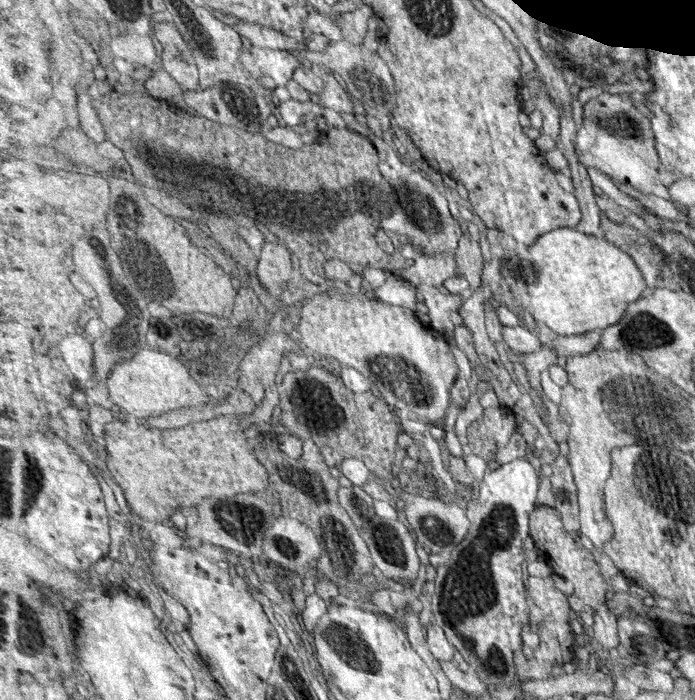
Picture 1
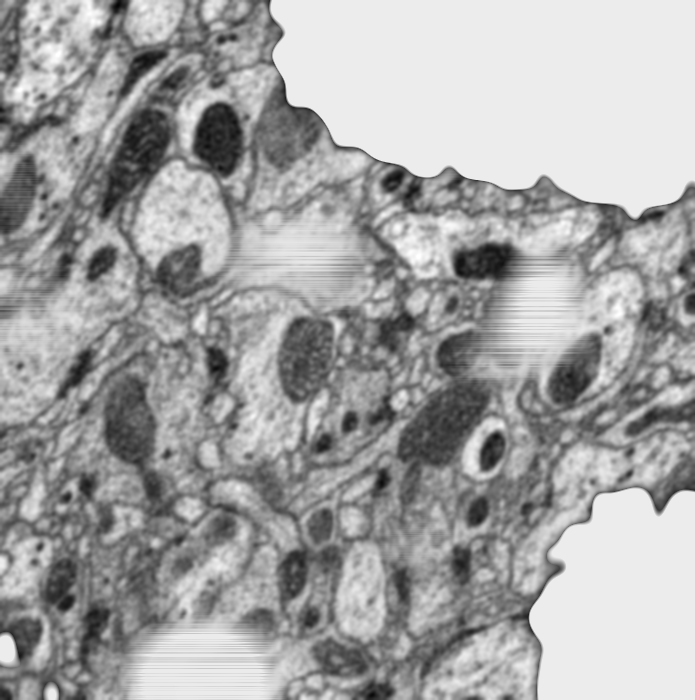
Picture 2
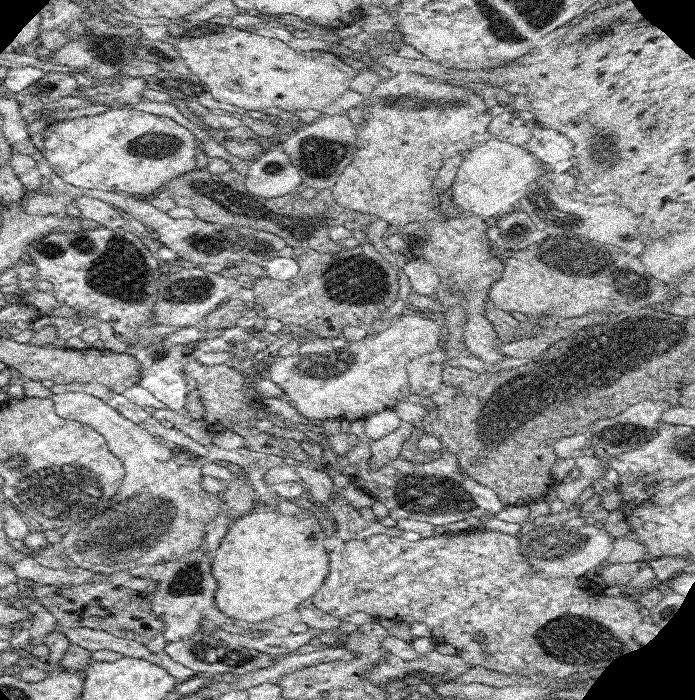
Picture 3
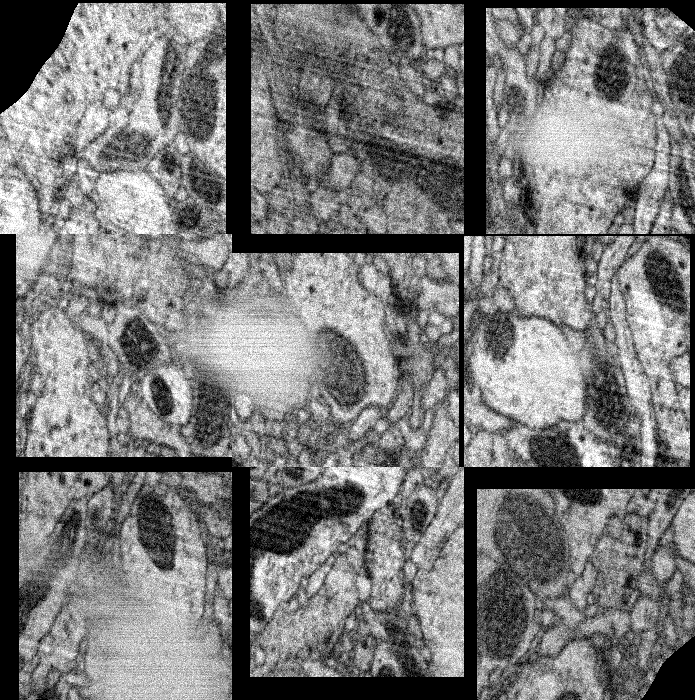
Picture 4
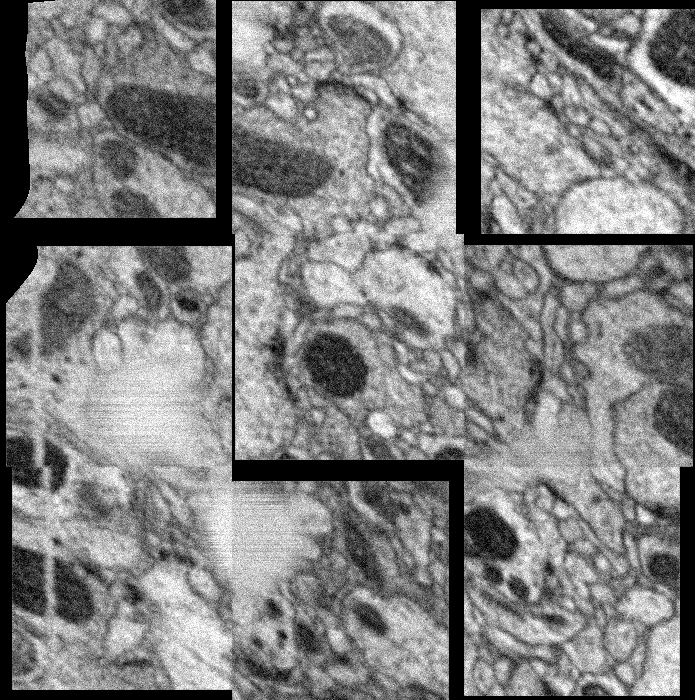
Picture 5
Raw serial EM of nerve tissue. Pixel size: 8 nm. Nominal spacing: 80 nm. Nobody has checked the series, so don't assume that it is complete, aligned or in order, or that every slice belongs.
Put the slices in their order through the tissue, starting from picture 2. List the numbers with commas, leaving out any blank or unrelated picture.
2, 4, 1, 3, 5

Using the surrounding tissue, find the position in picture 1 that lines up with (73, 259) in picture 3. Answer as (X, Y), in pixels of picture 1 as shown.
(494, 634)

